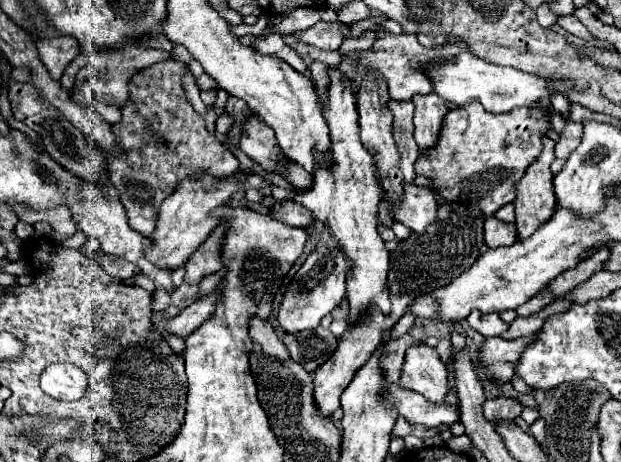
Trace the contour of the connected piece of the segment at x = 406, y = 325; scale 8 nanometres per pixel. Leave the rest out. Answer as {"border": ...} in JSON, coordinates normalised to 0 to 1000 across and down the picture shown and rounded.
{"border":[[[657,673],[654,682],[649,682],[644,693],[634,703],[628,716],[630,734],[639,734],[657,719],[660,708],[667,701],[667,682]]]}

